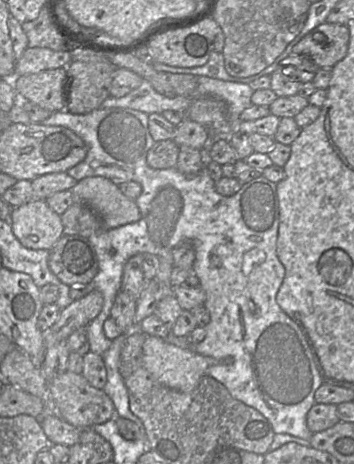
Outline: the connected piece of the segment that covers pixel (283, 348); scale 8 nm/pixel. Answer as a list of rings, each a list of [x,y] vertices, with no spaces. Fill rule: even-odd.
[[[97,108],[85,114],[73,114],[66,110],[51,113],[40,123],[46,126],[62,126],[76,133],[85,143],[87,154],[85,159],[67,171],[74,169],[75,177],[100,173],[113,173],[116,177],[126,177],[126,181],[135,181],[142,186],[141,194],[135,199],[140,210],[140,219],[110,230],[101,230],[88,239],[93,245],[97,260],[98,272],[89,284],[103,296],[100,313],[86,327],[90,351],[102,356],[107,382],[104,392],[112,400],[116,417],[122,417],[136,423],[140,430],[145,430],[143,422],[129,408],[128,390],[119,371],[120,355],[126,334],[121,334],[111,341],[103,330],[104,322],[110,317],[110,311],[118,292],[124,265],[136,254],[153,254],[160,256],[173,251],[183,242],[191,242],[195,251],[193,272],[199,277],[200,287],[206,298],[204,307],[209,311],[210,322],[204,327],[206,337],[199,344],[191,344],[187,337],[168,335],[164,340],[183,349],[188,349],[203,356],[221,360],[233,357],[231,364],[215,364],[210,366],[206,375],[221,382],[232,397],[258,410],[271,423],[275,434],[286,433],[302,439],[310,440],[312,432],[306,423],[306,416],[315,404],[315,391],[323,384],[319,369],[314,361],[312,350],[300,327],[277,304],[276,295],[285,277],[285,267],[276,252],[279,226],[279,201],[276,184],[261,174],[243,184],[232,196],[223,196],[215,189],[215,182],[207,170],[209,147],[214,142],[208,134],[207,142],[201,150],[203,167],[197,174],[185,175],[176,167],[153,169],[146,161],[148,150],[155,142],[148,129],[148,114],[130,108]]]

